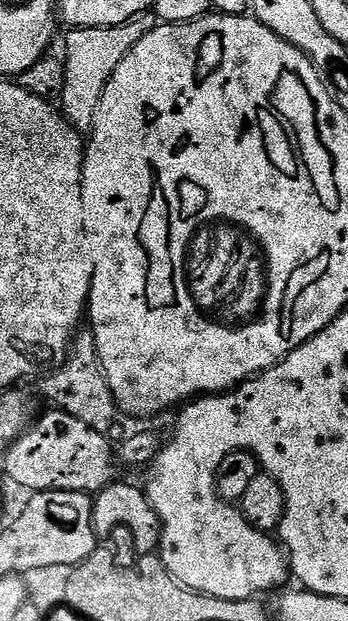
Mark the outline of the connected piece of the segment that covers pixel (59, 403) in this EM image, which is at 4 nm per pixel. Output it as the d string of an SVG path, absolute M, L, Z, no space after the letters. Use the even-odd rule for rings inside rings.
M81 330L74 338L69 350L69 357L58 368L55 368L40 385L40 391L46 395L59 410L78 417L95 432L109 434L114 425L118 408L113 391L105 379L97 356L94 337L89 330ZM84 331L84 332L83 332Z

